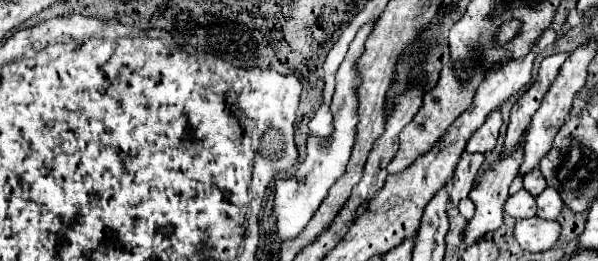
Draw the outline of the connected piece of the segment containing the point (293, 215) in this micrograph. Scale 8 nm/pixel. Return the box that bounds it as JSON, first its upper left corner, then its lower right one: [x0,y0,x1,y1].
[273,24,373,240]

